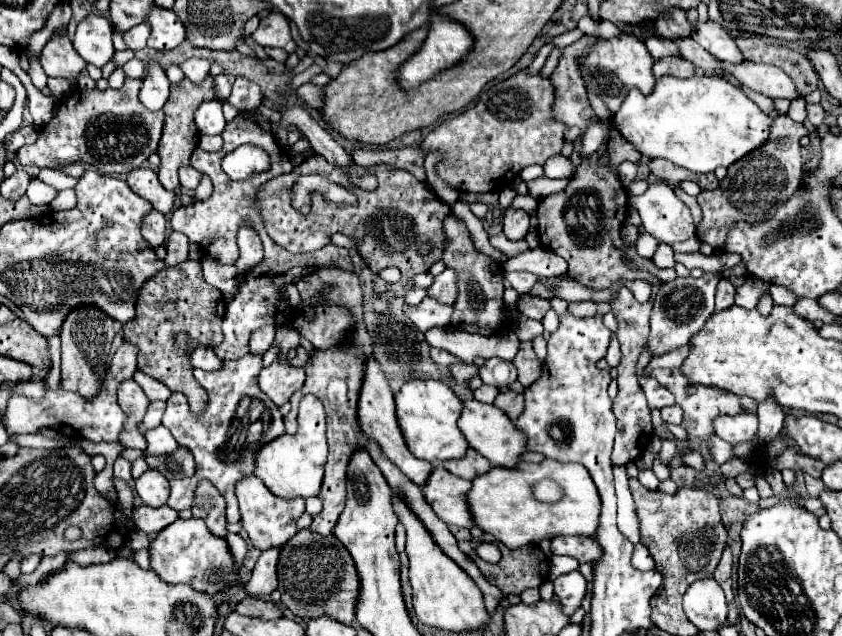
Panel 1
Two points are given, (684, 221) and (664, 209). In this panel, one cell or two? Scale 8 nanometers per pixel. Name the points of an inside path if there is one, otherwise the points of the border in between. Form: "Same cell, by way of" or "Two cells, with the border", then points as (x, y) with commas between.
Same cell, by way of (674, 215)

